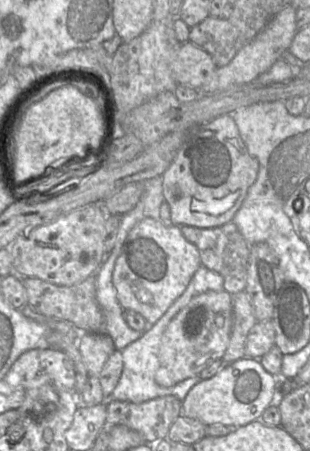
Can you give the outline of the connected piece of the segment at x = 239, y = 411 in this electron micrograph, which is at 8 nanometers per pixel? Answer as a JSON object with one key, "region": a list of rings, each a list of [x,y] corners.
{"region":[[[244,357],[225,365],[215,376],[201,380],[182,402],[182,415],[205,425],[241,427],[261,419],[263,412],[278,395],[278,379],[266,371],[259,359]]]}

